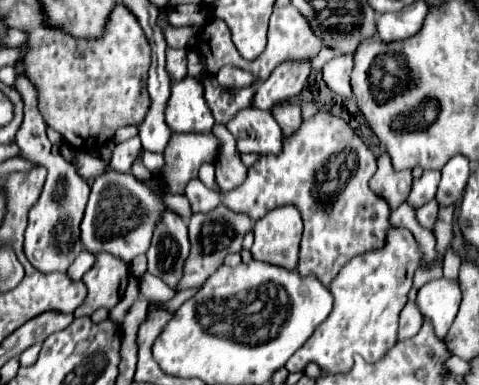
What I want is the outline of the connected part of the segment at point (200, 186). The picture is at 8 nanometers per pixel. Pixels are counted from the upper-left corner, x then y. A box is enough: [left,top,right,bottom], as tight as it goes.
[185,180,221,212]

